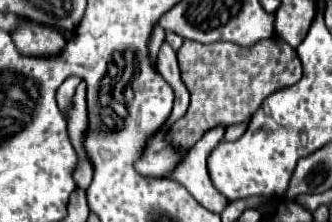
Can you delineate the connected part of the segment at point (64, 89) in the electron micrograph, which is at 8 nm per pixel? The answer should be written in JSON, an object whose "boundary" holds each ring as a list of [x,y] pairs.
{"boundary":[[[68,77],[66,81],[64,81],[64,85],[60,85],[60,89],[58,89],[58,107],[60,107],[60,111],[62,111],[62,115],[68,119],[68,113],[70,113],[70,109],[72,109],[72,99],[74,99],[74,93],[76,93],[76,87],[78,87],[78,83],[80,83],[82,79],[78,79],[78,77]]]}

